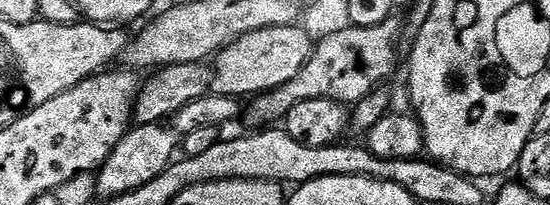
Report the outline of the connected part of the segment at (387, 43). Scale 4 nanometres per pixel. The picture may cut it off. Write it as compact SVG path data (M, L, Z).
M398 16L385 18L375 26L348 26L343 31L324 36L316 42L311 56L296 76L288 83L260 93L248 106L250 118L255 127L262 128L267 124L278 124L285 119L296 104L304 100L336 100L343 104L357 104L375 93L378 86L394 70L394 61L398 58L398 37L404 30L404 22Z

